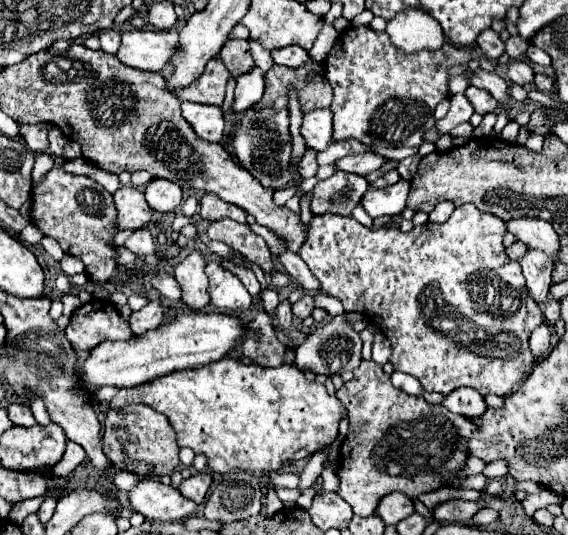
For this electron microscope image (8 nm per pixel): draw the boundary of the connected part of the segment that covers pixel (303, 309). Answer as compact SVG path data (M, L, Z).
M304 294L304 296L292 306L292 314L294 314L296 318L300 318L300 320L304 320L306 316L310 316L312 310L314 310L314 300L312 300L310 294Z

